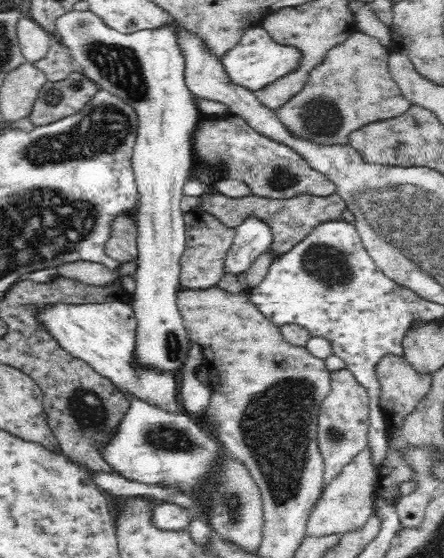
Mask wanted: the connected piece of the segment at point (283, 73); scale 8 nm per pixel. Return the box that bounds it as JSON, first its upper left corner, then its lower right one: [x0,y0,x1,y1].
[221,26,305,91]

